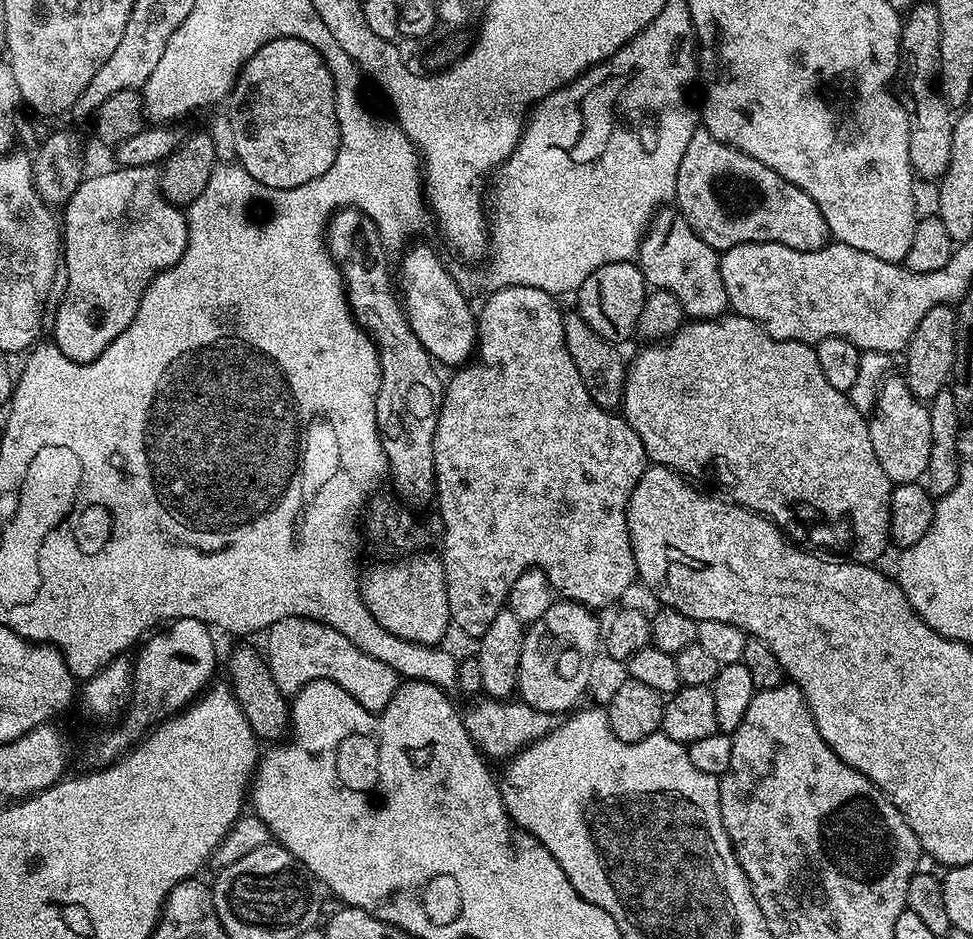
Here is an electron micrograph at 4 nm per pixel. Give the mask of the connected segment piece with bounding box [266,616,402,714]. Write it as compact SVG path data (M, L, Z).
M301 616L282 618L282 622L274 622L269 626L266 630L267 636L266 659L268 667L272 669L274 682L282 693L300 692L302 686L306 686L311 680L329 680L330 682L338 682L338 686L342 686L342 690L349 692L363 708L379 714L393 703L396 690L402 683L401 677L397 676L394 670L390 670L390 666L386 666L386 662L378 662L378 658L374 658L363 652L358 646L354 646L354 642L350 642L350 638L338 634L338 630L317 620L307 620Z

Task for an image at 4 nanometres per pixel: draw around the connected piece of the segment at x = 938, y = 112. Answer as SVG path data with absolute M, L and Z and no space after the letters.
M913 3L900 25L900 67L898 99L906 110L910 126L910 166L917 177L939 181L950 166L950 146L954 142L954 112L940 92L942 30L935 3Z

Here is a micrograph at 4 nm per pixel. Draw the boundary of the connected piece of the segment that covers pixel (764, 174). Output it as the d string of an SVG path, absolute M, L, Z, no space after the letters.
M702 126L697 127L686 154L682 154L674 204L694 234L717 250L739 244L781 244L790 250L817 252L830 243L826 218L806 190L786 182L758 158L718 142Z

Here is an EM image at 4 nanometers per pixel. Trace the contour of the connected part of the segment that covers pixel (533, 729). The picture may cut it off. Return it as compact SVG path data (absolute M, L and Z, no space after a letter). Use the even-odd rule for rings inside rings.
M480 698L462 712L464 725L470 738L489 761L507 762L517 756L523 748L547 736L554 727L554 716L534 709L519 699L493 700Z

